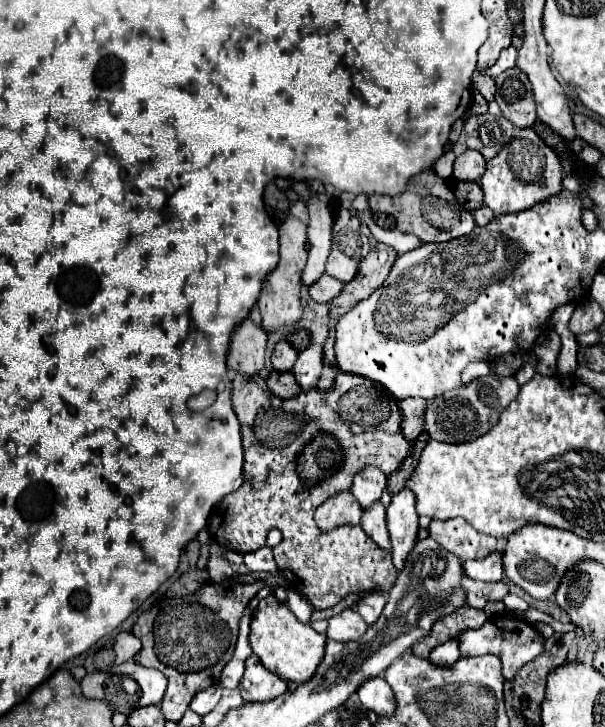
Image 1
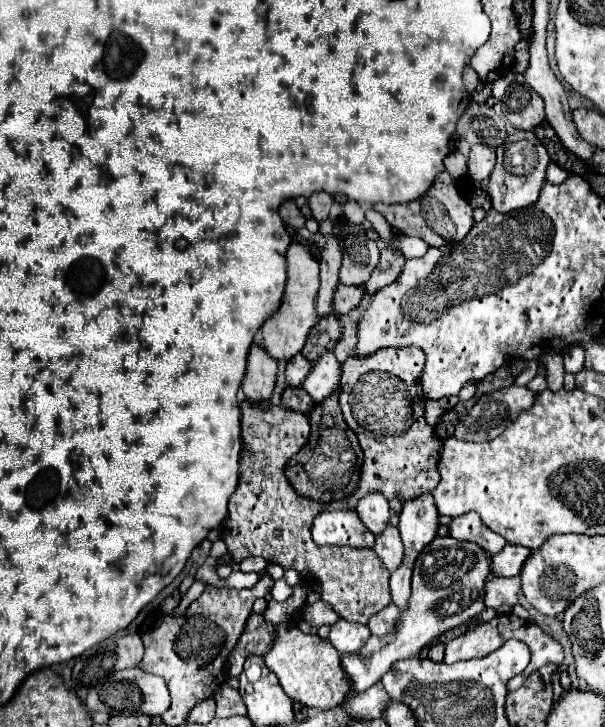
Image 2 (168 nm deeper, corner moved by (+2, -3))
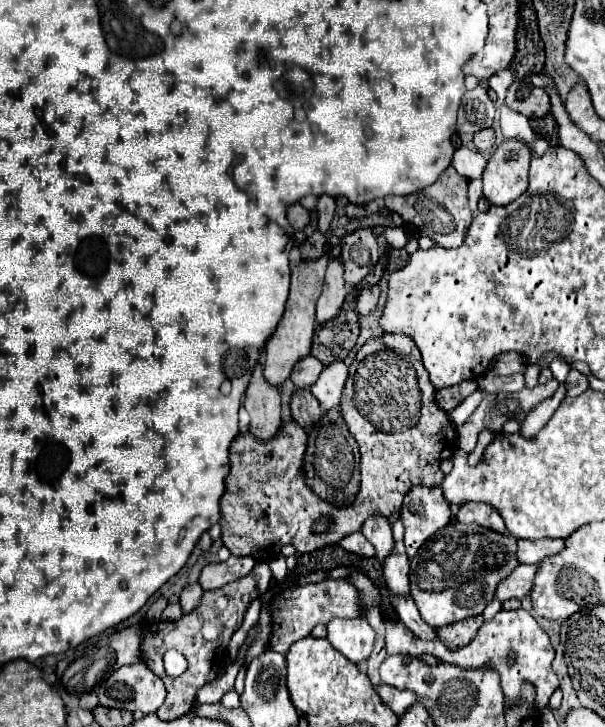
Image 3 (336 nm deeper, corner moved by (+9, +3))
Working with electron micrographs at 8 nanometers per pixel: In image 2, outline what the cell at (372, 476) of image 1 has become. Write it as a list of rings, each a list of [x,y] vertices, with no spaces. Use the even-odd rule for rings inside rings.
[[[372,492],[370,496],[362,496],[362,500],[358,500],[356,504],[356,512],[372,534],[380,534],[390,518],[388,500],[378,492]]]

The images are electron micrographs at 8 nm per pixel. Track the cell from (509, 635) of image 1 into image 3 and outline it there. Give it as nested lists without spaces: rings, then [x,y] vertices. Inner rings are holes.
[[[523,608],[507,612],[501,610],[493,616],[493,620],[485,622],[477,636],[471,640],[471,644],[459,648],[459,650],[449,650],[441,640],[435,642],[423,642],[421,638],[415,638],[403,622],[387,622],[387,654],[409,654],[409,656],[423,656],[423,654],[433,654],[439,660],[447,664],[455,664],[459,668],[495,668],[495,672],[501,676],[501,688],[505,692],[505,698],[509,704],[519,704],[521,702],[521,686],[527,682],[535,688],[535,702],[531,704],[537,710],[543,710],[551,698],[551,694],[559,688],[559,680],[551,668],[551,662],[555,658],[555,650],[549,642],[549,636],[543,632],[543,628],[537,624],[537,620]],[[515,654],[513,664],[509,664],[509,656]]]

